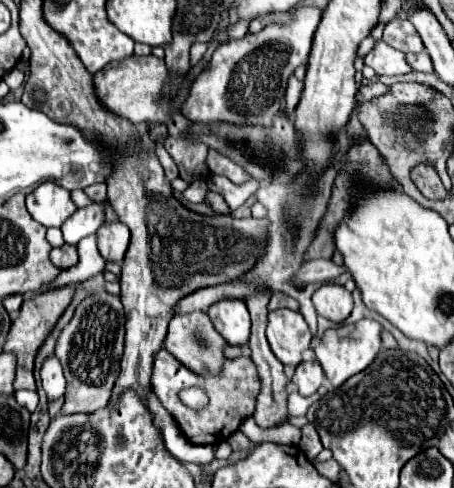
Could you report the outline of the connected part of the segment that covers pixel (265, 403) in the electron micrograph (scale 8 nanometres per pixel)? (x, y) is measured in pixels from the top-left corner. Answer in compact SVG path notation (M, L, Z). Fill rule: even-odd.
M259 293L259 295L253 295L251 299L247 299L247 309L251 313L251 339L249 339L251 359L255 361L259 377L261 377L261 393L257 397L257 409L253 413L253 419L261 429L273 427L275 423L279 423L279 421L283 421L287 417L287 391L285 391L285 385L289 381L285 377L285 373L283 373L283 363L279 363L279 359L273 355L273 351L271 351L271 347L267 343L267 337L265 337L267 303L269 303L267 293Z

